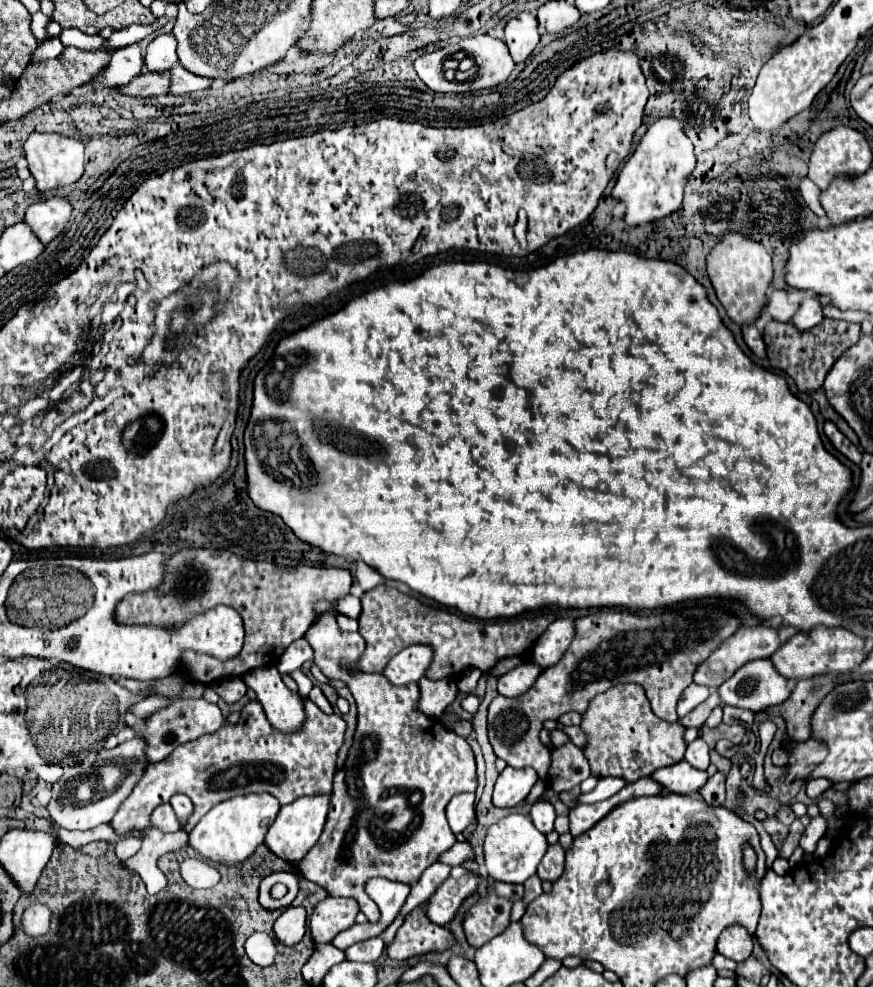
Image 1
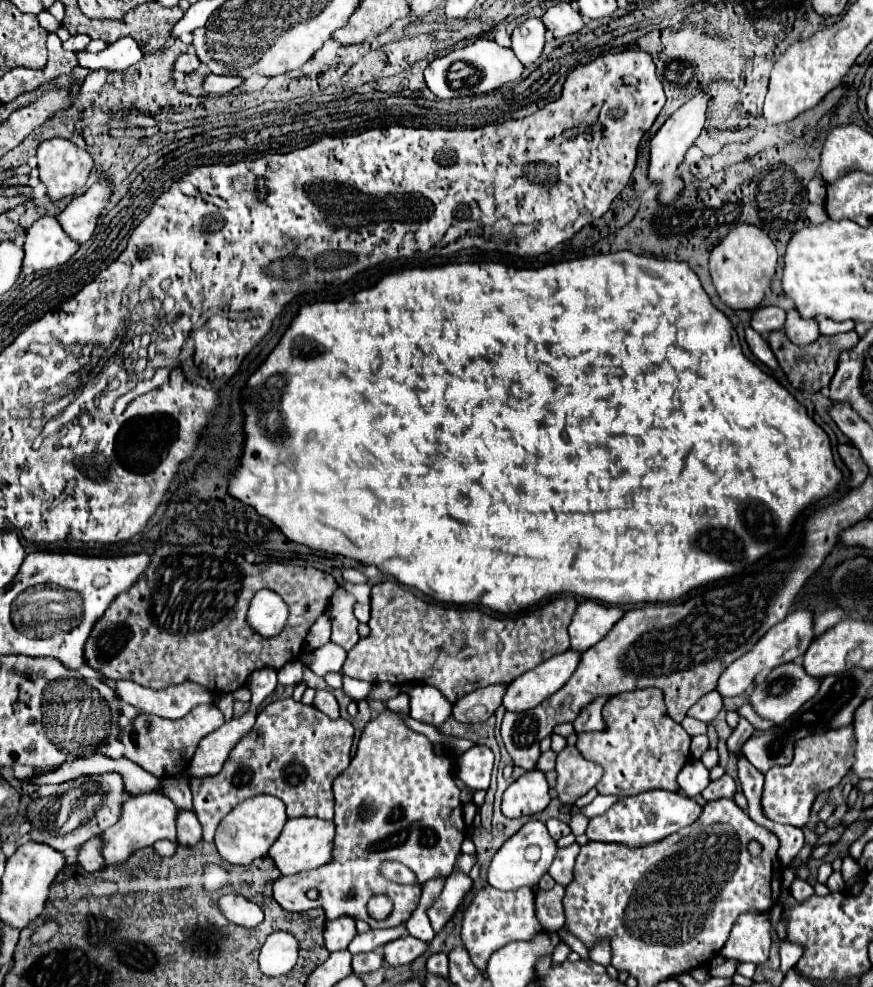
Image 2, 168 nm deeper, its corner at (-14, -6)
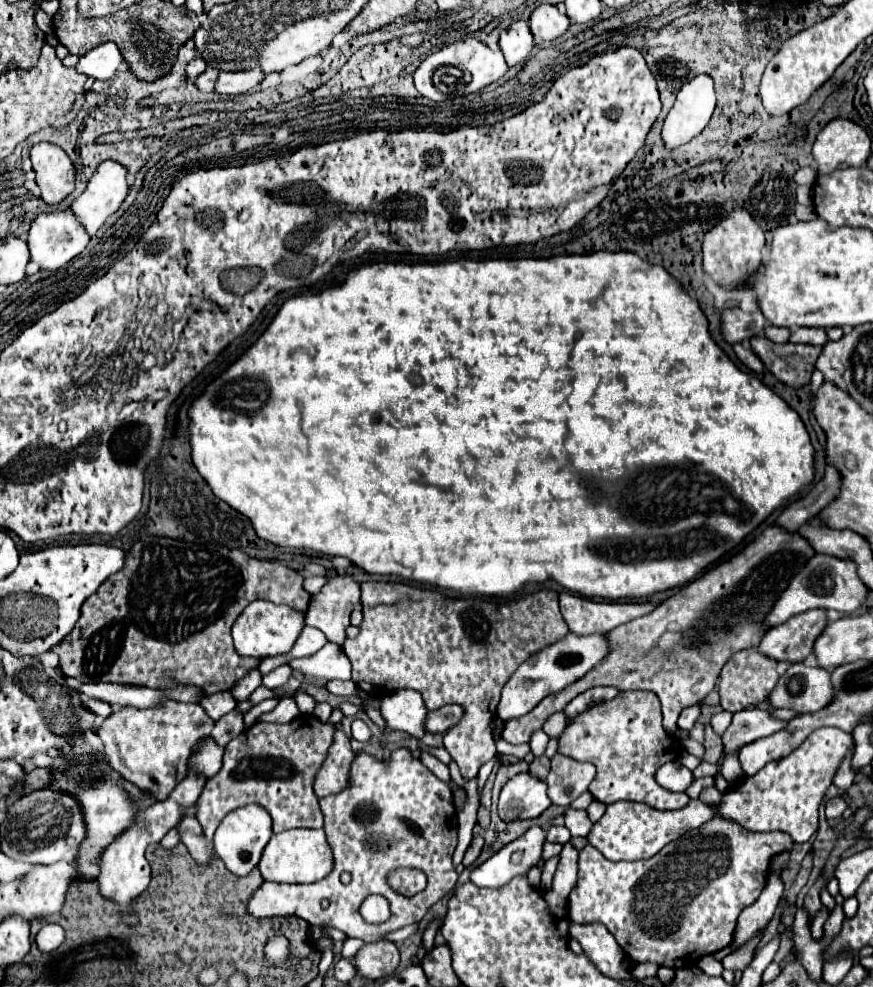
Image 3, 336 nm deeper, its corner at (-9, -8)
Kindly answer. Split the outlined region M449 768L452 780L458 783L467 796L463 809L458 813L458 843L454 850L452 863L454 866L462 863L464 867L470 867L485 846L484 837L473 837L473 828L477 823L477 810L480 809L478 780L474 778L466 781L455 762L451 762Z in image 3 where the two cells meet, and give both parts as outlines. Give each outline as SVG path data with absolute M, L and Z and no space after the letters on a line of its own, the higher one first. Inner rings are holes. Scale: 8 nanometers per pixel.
M455 762L450 763L450 776L452 780L458 783L458 786L465 791L465 804L463 809L458 813L458 843L454 850L454 855L452 858L452 863L454 866L460 865L468 845L473 840L473 828L475 823L477 823L477 810L480 809L479 806L479 785L476 778L465 780L460 774L460 769L456 766Z
M473 837L473 840L471 840L471 843L468 845L468 849L465 851L464 858L462 859L462 865L464 865L464 867L470 867L477 857L479 857L483 846L485 846L484 837Z

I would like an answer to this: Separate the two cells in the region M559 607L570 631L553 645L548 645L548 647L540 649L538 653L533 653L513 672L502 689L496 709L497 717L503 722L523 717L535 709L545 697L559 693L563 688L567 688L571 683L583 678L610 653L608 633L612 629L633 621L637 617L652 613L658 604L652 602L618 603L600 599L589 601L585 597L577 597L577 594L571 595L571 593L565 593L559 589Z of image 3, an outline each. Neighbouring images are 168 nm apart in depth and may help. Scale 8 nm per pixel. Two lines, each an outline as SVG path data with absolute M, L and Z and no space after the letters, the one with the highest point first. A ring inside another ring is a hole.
M559 589L559 607L568 629L578 636L587 636L591 633L608 634L618 625L652 613L658 604L589 601Z
M572 631L553 645L533 653L527 661L521 663L513 672L511 678L502 689L496 715L503 722L517 719L530 713L538 703L547 696L559 693L571 683L583 678L595 665L603 661L610 653L610 641L606 633L591 633L587 636L578 636Z

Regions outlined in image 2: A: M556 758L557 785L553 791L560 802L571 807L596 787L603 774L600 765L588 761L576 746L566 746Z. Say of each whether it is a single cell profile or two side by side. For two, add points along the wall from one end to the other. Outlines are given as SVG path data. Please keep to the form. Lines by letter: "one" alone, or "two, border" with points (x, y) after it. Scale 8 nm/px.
A: one

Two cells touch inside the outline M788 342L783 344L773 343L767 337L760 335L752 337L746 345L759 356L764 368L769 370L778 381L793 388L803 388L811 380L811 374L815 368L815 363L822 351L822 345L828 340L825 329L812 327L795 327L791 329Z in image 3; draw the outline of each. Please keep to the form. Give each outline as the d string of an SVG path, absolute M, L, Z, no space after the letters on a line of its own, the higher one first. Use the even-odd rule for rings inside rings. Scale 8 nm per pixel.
M795 327L791 329L788 343L822 346L828 340L825 329L812 327Z
M763 335L752 337L746 345L759 356L764 368L778 381L793 388L803 388L810 383L815 363L822 351L822 346L773 343Z

